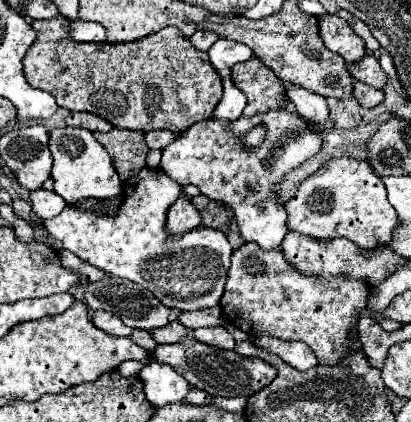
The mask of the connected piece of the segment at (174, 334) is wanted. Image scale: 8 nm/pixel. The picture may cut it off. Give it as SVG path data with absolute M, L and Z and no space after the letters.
M174 320L174 322L170 322L170 324L162 326L162 328L152 330L150 334L152 334L152 338L154 338L158 344L174 344L174 342L178 342L182 336L186 336L188 330L182 328L182 324L178 324L178 322Z

